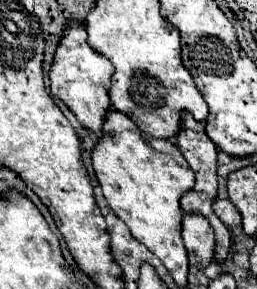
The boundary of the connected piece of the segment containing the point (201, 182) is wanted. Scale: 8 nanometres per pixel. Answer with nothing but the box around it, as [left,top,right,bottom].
[178,112,222,234]

